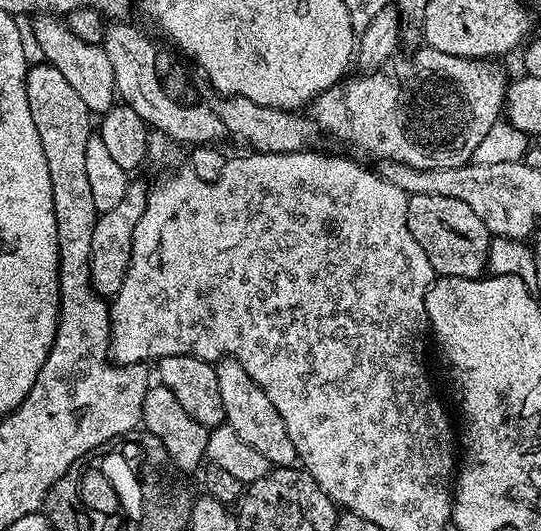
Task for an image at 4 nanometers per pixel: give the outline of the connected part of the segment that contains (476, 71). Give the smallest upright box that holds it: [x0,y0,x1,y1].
[311,46,507,170]

